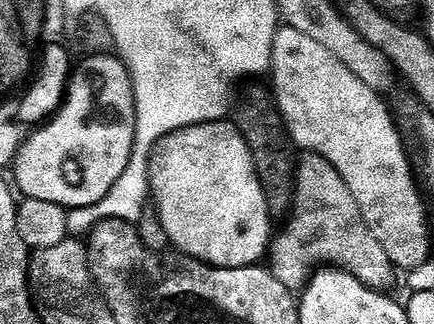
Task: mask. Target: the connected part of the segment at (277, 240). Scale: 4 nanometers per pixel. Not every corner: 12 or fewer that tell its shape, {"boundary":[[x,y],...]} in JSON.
{"boundary":[[326,158],[297,159],[268,269],[291,292],[313,266],[371,292],[394,266]]}

